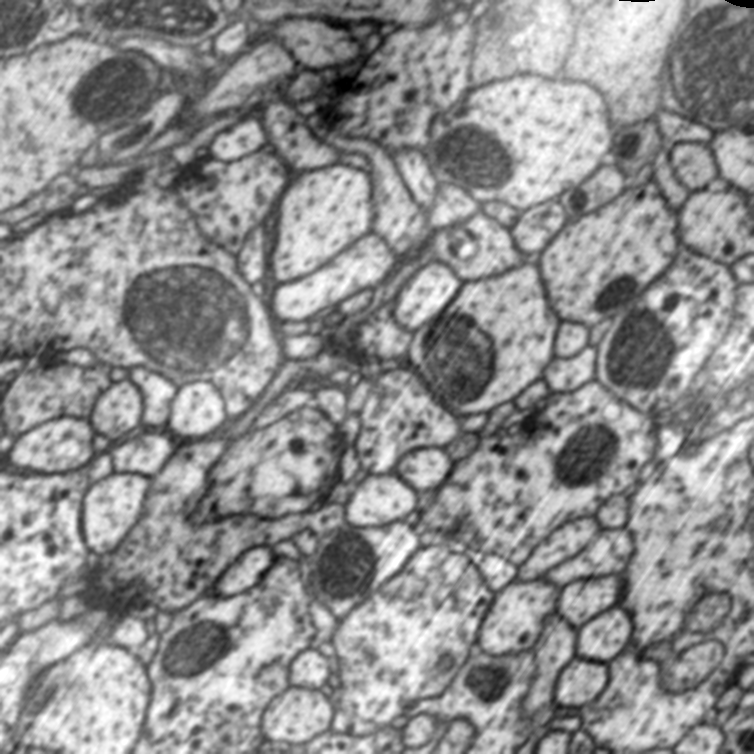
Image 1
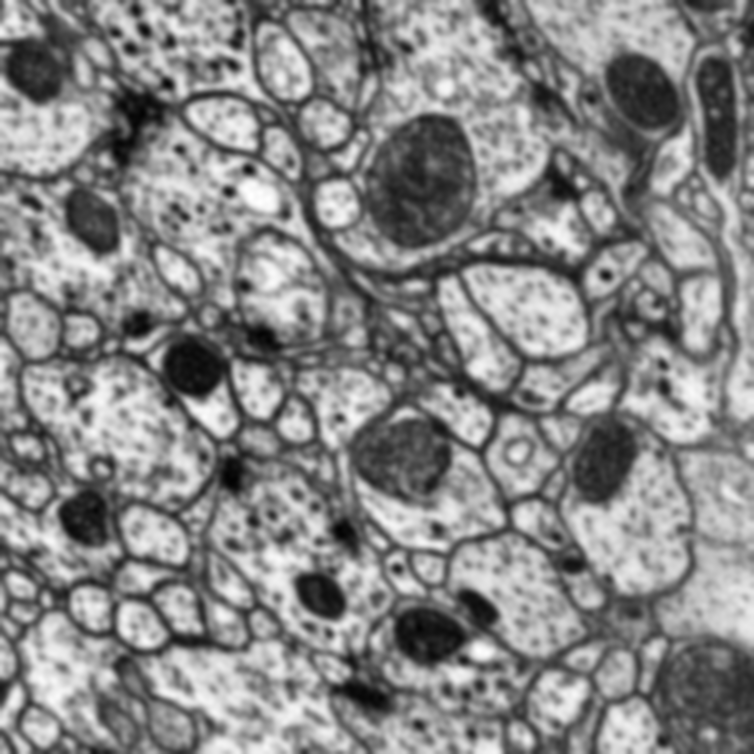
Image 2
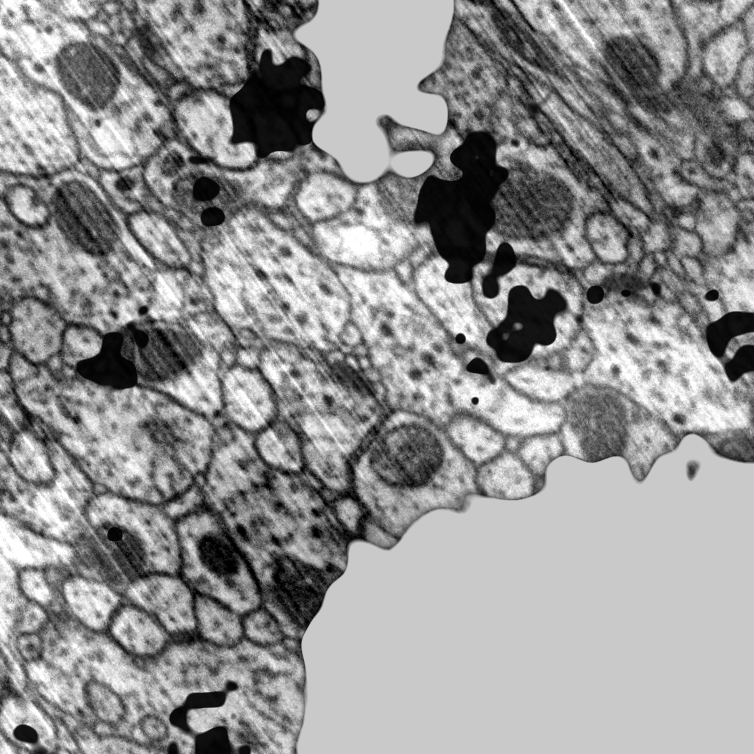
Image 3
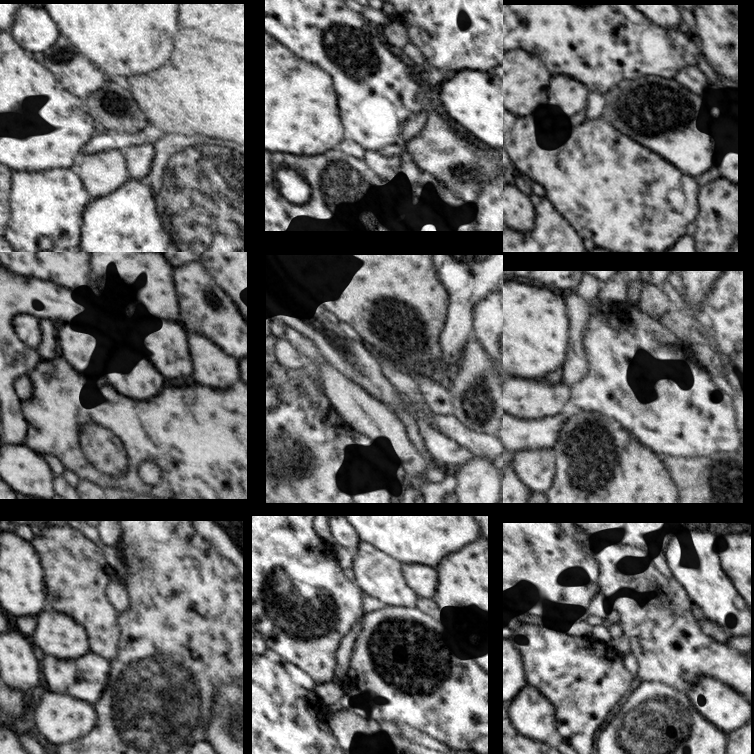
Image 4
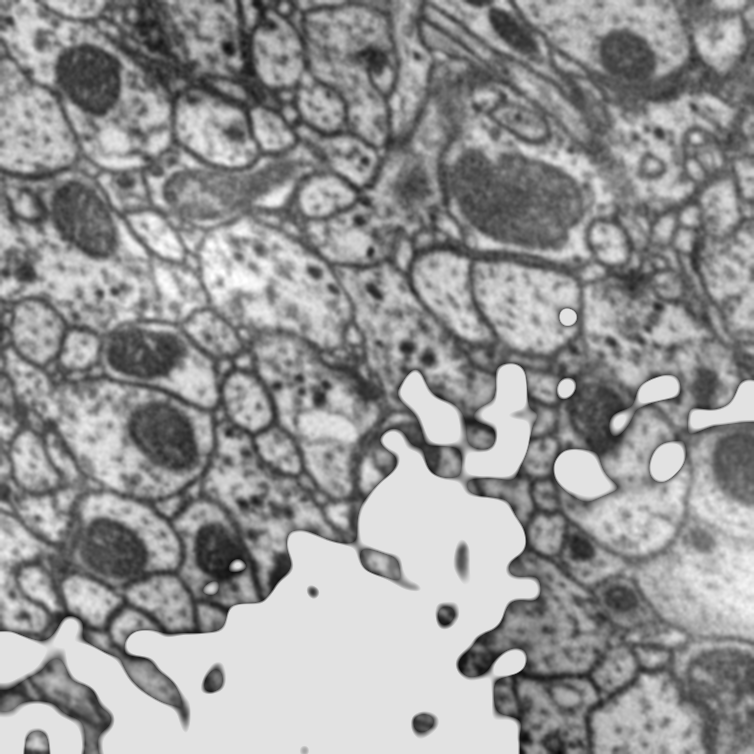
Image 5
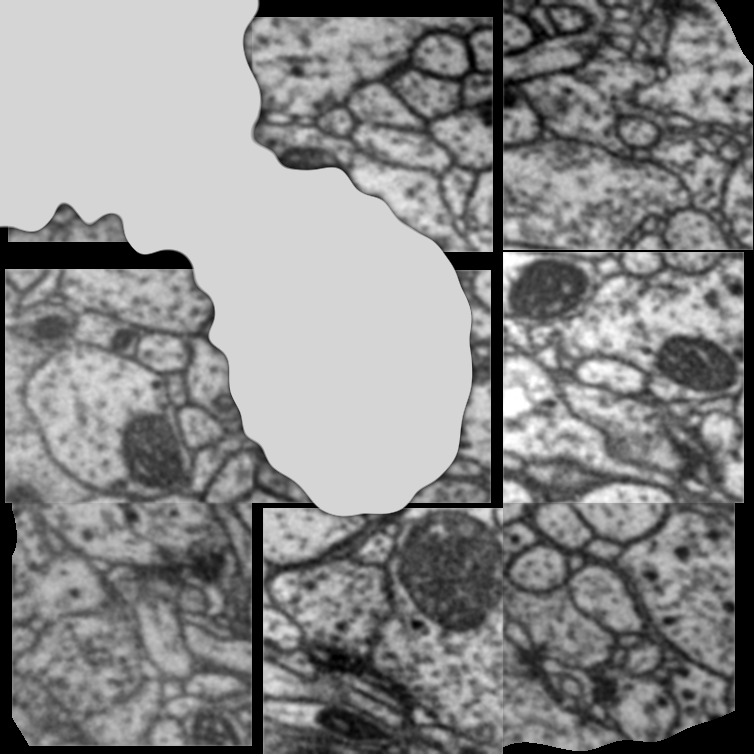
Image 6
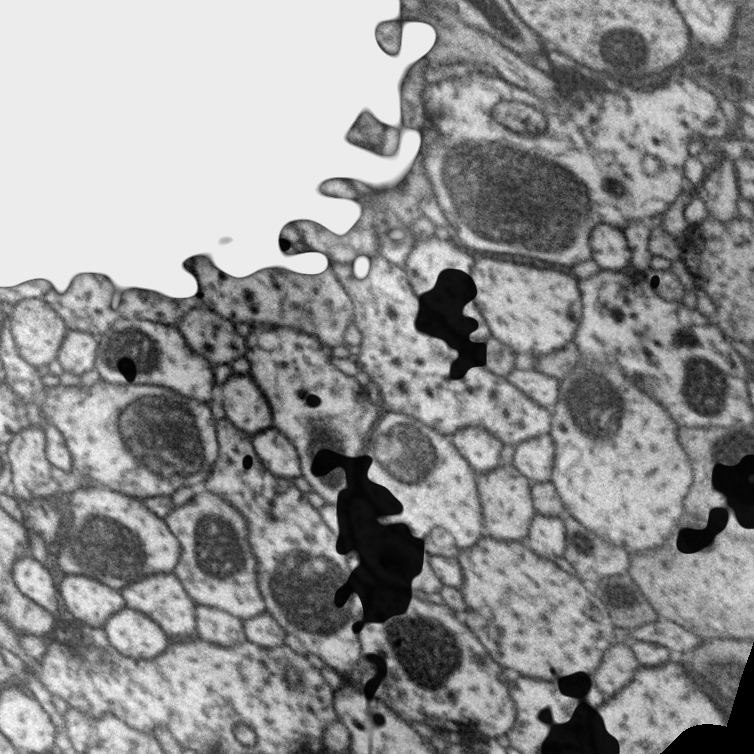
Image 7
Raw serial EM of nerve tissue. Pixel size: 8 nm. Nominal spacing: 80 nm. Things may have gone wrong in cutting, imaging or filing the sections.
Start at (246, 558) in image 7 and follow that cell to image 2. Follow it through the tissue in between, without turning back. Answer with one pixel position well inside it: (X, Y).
(224, 580)

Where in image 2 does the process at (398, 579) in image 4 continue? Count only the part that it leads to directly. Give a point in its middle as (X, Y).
(397, 569)

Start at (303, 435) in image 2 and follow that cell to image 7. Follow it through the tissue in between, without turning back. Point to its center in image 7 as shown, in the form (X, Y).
(277, 454)

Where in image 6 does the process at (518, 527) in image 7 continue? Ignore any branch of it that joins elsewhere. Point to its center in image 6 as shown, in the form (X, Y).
(211, 372)

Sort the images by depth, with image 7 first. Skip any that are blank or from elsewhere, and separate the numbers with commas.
7, 5, 3, 4, 6, 1, 2

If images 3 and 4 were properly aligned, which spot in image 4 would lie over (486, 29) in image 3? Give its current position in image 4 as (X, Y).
(226, 549)

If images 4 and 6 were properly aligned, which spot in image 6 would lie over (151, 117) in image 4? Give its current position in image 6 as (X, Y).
(14, 337)

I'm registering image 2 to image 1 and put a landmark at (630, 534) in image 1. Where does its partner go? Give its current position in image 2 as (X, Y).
(242, 643)

